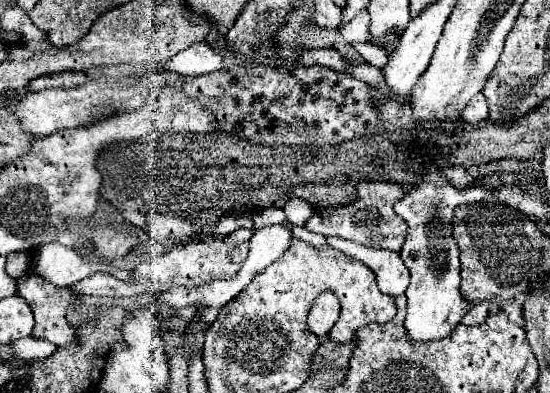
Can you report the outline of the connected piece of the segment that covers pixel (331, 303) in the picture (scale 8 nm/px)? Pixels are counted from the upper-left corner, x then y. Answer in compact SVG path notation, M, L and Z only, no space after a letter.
M323 291L311 311L309 311L309 317L307 317L307 325L309 325L309 331L315 333L317 337L325 337L329 333L329 329L335 325L339 317L339 299L335 293L331 291Z

